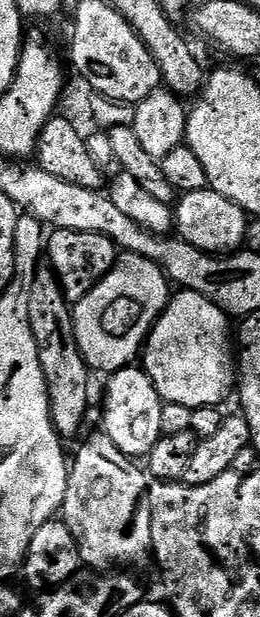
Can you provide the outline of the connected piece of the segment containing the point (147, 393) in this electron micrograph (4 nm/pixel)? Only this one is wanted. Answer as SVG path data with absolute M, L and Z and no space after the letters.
M145 367L118 369L106 384L106 425L104 430L123 450L135 458L145 457L162 435L163 399Z

